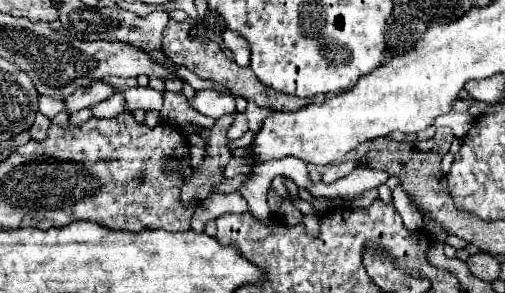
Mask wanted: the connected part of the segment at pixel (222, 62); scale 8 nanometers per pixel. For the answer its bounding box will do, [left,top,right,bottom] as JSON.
[163,20,309,112]

